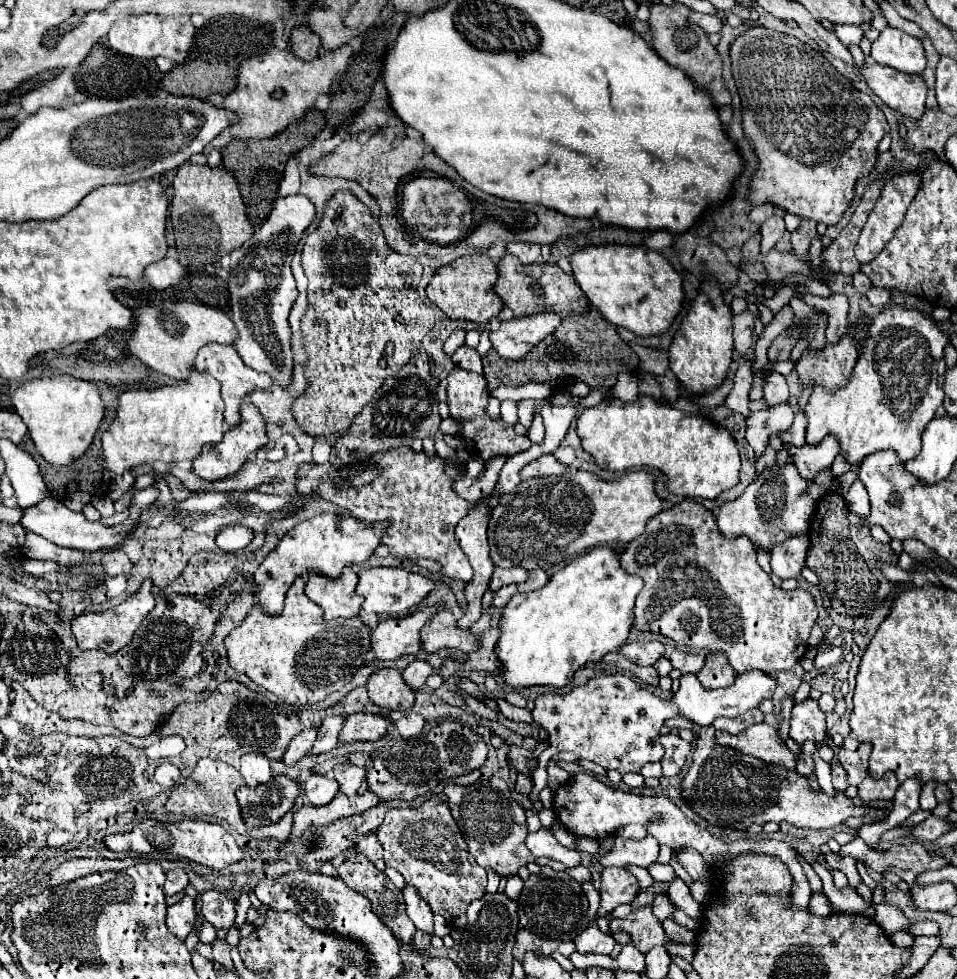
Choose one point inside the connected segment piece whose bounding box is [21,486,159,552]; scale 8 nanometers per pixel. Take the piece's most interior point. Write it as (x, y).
(51, 519)

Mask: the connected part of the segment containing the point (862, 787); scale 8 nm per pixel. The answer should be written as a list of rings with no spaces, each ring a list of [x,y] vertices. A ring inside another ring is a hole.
[[[885,774],[881,780],[873,780],[873,778],[865,778],[859,786],[857,786],[857,796],[869,804],[869,802],[877,802],[877,800],[893,800],[895,792],[897,792],[897,778],[893,774]]]

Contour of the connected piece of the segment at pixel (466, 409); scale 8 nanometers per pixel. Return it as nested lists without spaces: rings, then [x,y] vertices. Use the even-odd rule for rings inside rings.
[[[455,368],[449,374],[447,380],[449,380],[449,386],[447,386],[449,400],[447,400],[447,404],[449,404],[451,418],[457,420],[459,426],[461,426],[459,436],[473,442],[473,452],[479,454],[485,464],[489,460],[493,460],[495,456],[509,458],[509,456],[515,456],[519,452],[525,452],[531,446],[531,440],[527,436],[517,436],[513,426],[505,424],[503,420],[491,420],[487,416],[485,408],[487,408],[489,394],[487,394],[487,380],[485,380],[485,376],[475,374],[475,372],[467,372],[467,370],[461,370],[461,368]]]

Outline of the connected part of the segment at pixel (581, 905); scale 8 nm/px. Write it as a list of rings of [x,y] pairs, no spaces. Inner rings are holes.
[[[545,866],[541,874],[531,876],[525,882],[517,904],[519,904],[521,920],[519,920],[519,932],[517,932],[513,956],[519,962],[523,962],[525,952],[551,956],[565,938],[573,940],[587,926],[589,902],[581,890],[581,882],[567,876],[567,872],[555,872],[549,866]]]

